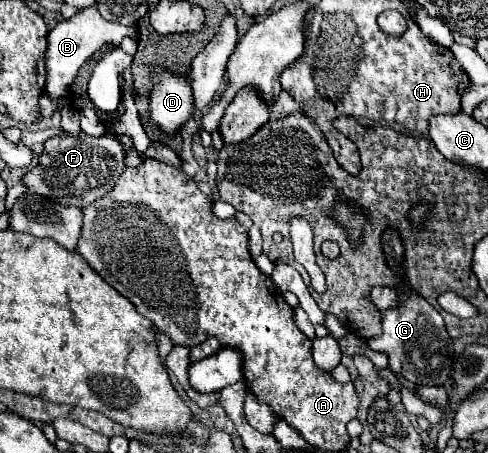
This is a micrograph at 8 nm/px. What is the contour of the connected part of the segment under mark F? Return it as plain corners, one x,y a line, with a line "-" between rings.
61,132
45,142
45,150
39,156
39,164
23,176
23,184
29,190
45,198
51,198
59,204
85,208
99,196
105,196
115,186
125,168
123,158
125,150
121,142
109,134
95,138
85,132
81,134

